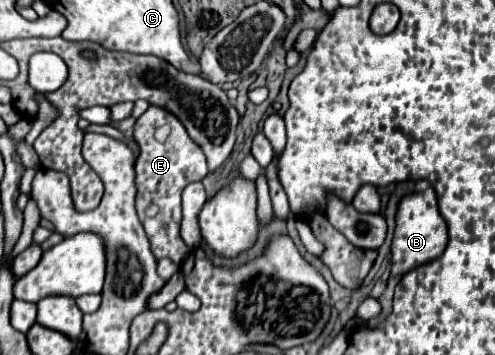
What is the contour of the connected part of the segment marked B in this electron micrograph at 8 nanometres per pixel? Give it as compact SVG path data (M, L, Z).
M429 187L423 193L413 193L405 197L397 209L397 229L395 229L393 247L391 247L391 253L393 253L391 277L405 275L417 269L419 265L425 265L437 259L445 251L445 247L447 247L447 223L439 213L435 191Z

